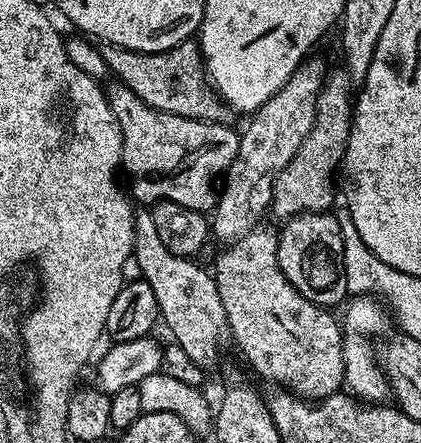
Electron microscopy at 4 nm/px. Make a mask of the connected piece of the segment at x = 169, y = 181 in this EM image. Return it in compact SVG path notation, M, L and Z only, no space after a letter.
M113 83L113 88L107 89L108 105L114 110L114 118L124 135L123 171L136 176L136 181L130 188L130 196L137 205L151 206L159 204L161 200L178 202L178 206L186 206L190 210L198 210L205 214L215 209L218 199L218 185L228 168L236 161L240 149L240 132L237 129L227 128L224 122L209 122L206 120L191 120L182 118L178 114L156 112L134 90L125 84Z

